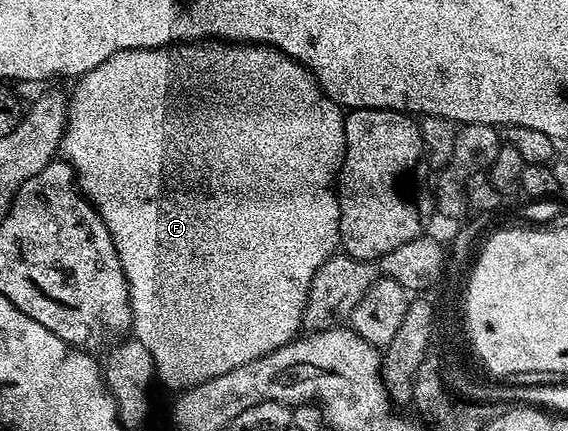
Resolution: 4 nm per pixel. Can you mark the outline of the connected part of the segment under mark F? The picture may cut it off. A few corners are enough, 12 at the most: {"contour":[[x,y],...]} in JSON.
{"contour":[[255,43],[110,55],[59,152],[191,389],[301,332],[341,106]]}

